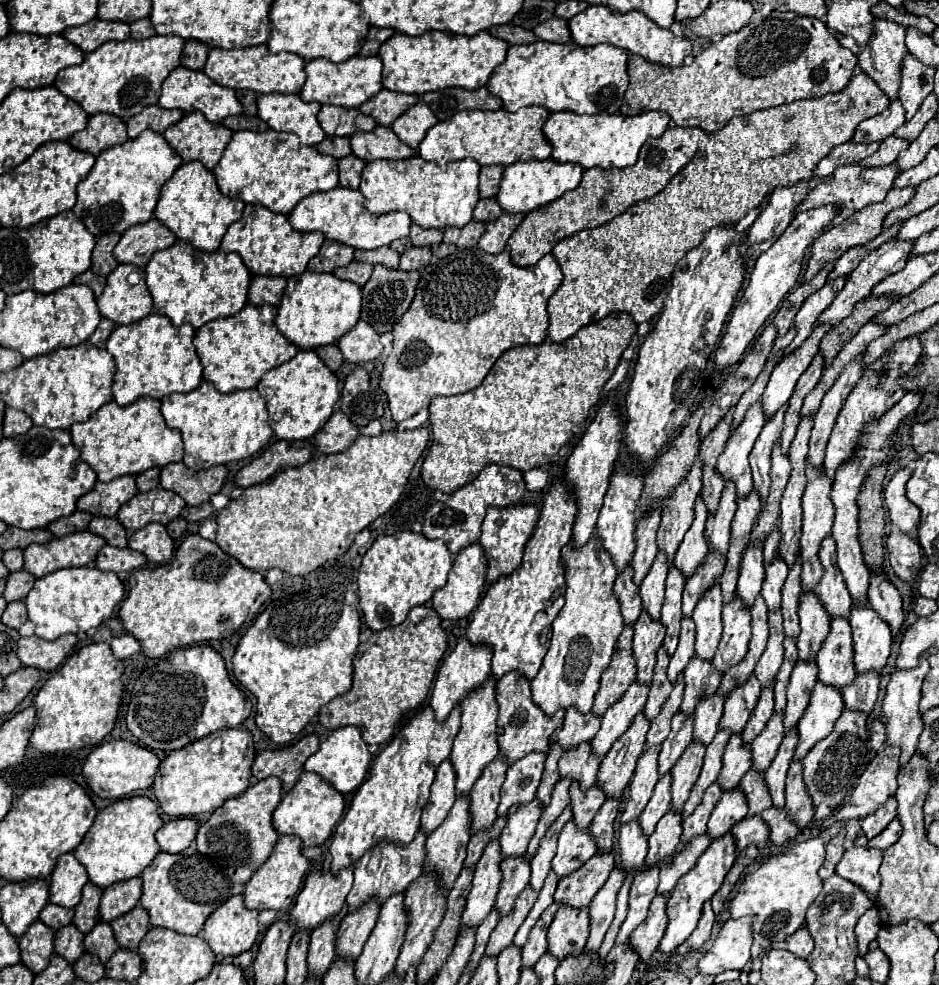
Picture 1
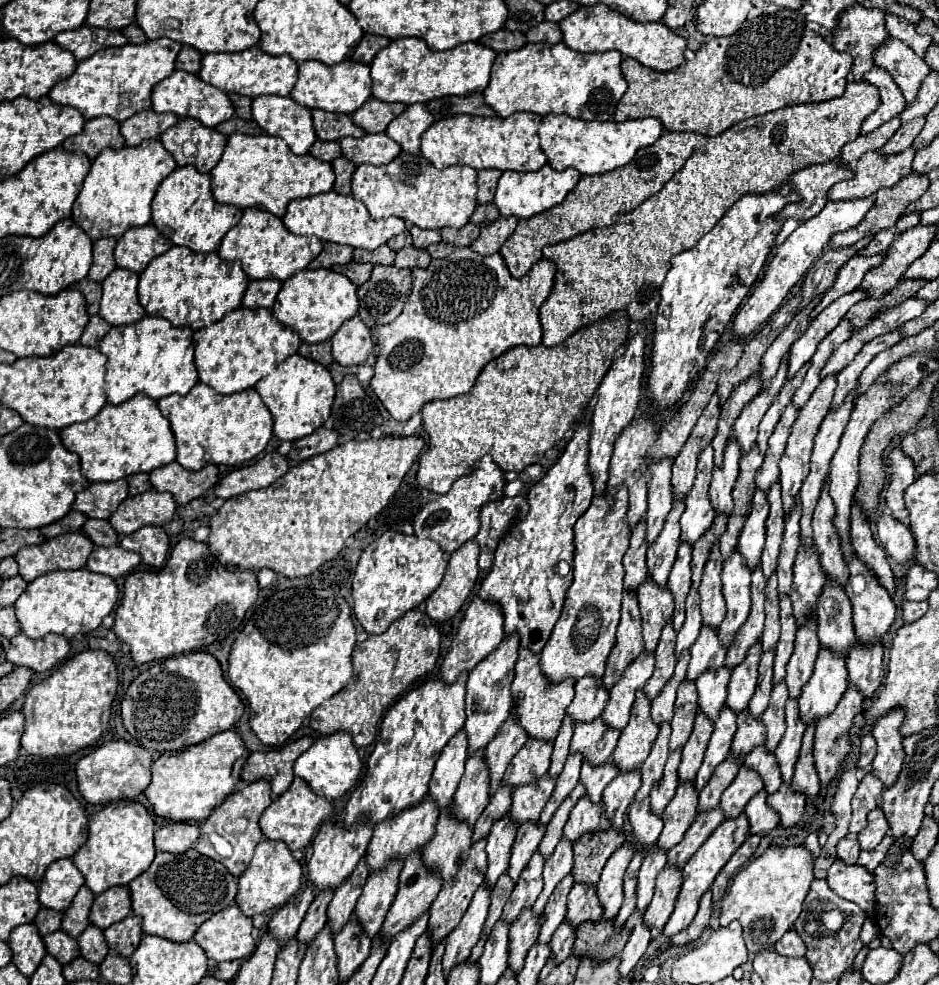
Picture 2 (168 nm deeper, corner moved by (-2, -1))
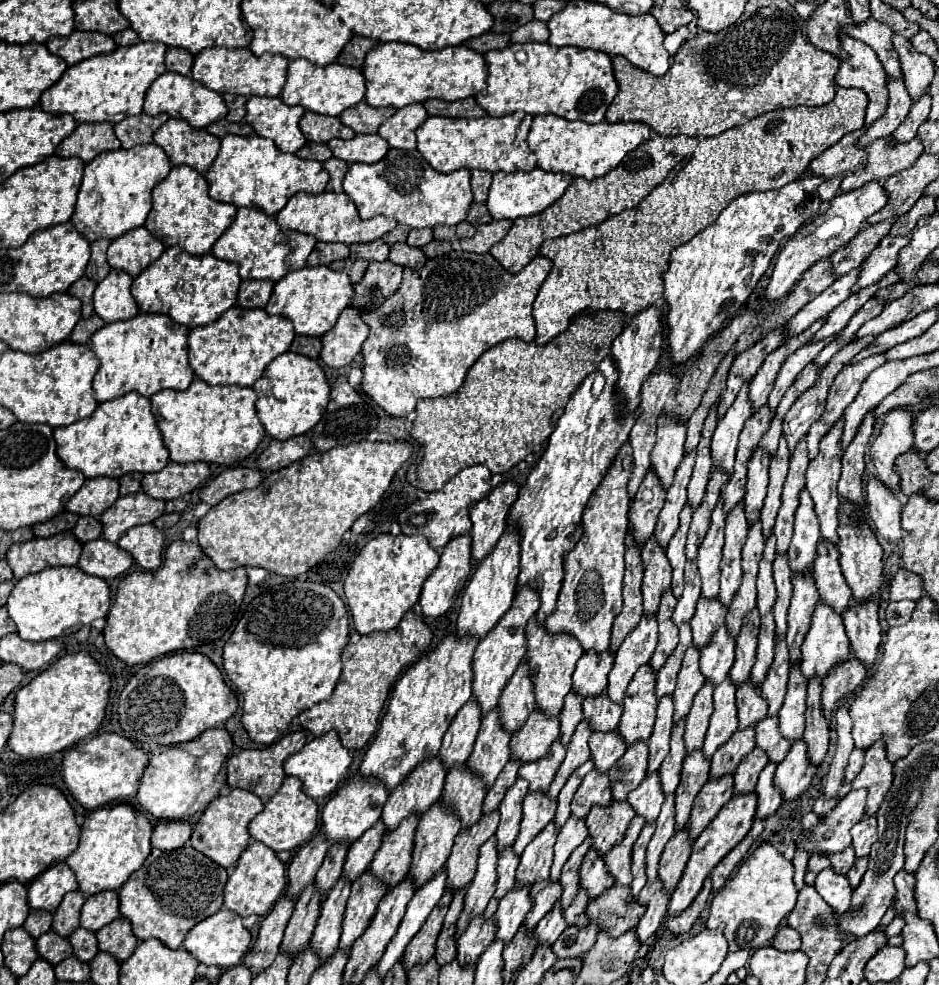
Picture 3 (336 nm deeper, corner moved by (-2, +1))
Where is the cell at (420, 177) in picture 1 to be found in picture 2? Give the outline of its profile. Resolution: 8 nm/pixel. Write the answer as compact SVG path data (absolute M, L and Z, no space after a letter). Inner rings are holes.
M400 153L384 167L360 165L352 177L352 197L362 201L372 219L400 217L420 229L462 227L470 221L476 209L476 169L466 165L452 165L442 171L434 169L422 155Z

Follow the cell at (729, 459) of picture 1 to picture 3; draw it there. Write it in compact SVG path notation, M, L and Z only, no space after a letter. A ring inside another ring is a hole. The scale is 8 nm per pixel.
M824 317L818 319L818 321L814 321L806 331L802 331L800 335L790 337L788 341L784 341L776 351L772 351L772 353L766 357L766 361L764 361L762 367L758 369L758 375L754 375L754 379L750 381L750 399L752 399L752 403L754 403L754 409L766 405L766 399L768 399L772 387L774 387L774 379L776 379L776 375L778 375L782 363L786 361L786 357L792 355L798 347L806 345L806 343L816 335L816 331L822 327L824 321L826 321Z

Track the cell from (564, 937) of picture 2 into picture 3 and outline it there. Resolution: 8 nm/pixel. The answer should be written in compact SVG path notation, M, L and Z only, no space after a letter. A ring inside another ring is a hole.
M580 889L578 895L574 897L574 901L570 903L570 907L564 911L564 917L566 917L568 925L574 925L574 923L582 925L582 923L588 921L588 917L586 917L586 905L588 905L588 901L590 901L590 897L588 897L586 889Z

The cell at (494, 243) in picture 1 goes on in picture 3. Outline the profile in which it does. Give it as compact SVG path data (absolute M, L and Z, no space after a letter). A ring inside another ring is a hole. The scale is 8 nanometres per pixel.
M510 219L498 221L498 223L488 223L488 225L478 225L474 237L470 239L460 239L462 251L472 251L472 253L488 253L492 245L496 245L512 227Z

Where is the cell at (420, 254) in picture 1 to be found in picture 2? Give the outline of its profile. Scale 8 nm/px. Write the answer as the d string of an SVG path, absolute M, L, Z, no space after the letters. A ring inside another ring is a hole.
M406 247L406 249L400 249L396 253L396 261L394 265L398 269L402 267L408 267L408 269L414 269L414 267L426 267L430 263L430 253L426 249L416 249L416 247Z

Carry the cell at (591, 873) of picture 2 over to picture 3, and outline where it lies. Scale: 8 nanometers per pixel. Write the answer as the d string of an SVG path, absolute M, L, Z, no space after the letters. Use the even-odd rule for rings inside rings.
M612 801L608 807L594 805L586 817L590 837L594 839L592 847L598 847L600 855L610 851L610 847L622 839L634 815L636 811L626 801Z

